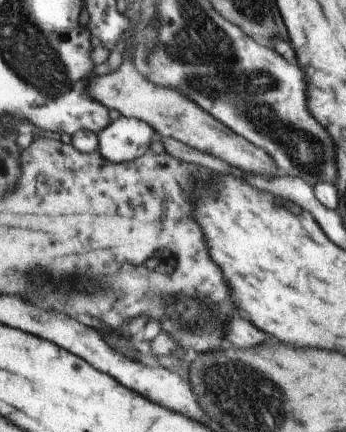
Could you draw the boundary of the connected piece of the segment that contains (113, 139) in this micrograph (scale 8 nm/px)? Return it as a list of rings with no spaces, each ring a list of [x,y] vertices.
[[[121,116],[98,134],[99,152],[114,163],[134,161],[149,152],[156,130],[146,122]]]

